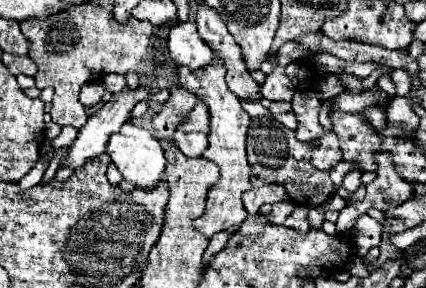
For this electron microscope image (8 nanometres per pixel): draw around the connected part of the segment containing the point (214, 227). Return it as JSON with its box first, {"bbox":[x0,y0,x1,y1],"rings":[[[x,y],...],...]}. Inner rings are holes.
{"bbox":[179,58,251,238],"rings":[[[217,58],[213,60],[211,66],[205,66],[201,70],[189,70],[185,66],[179,66],[179,84],[185,90],[193,92],[199,100],[203,100],[209,106],[209,114],[211,114],[209,140],[215,140],[215,142],[209,146],[209,150],[203,152],[203,158],[213,160],[221,168],[221,180],[209,190],[205,214],[195,218],[193,226],[205,238],[213,238],[221,230],[241,226],[243,220],[247,218],[247,210],[241,202],[241,194],[251,188],[251,182],[249,182],[251,168],[249,168],[247,154],[245,154],[245,136],[247,136],[247,128],[251,124],[251,118],[241,108],[239,98],[227,88],[227,84],[225,84],[225,66]]]}

